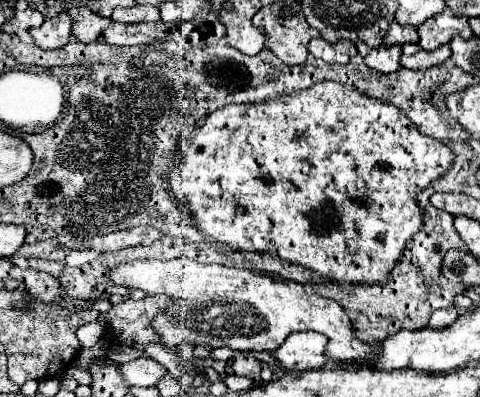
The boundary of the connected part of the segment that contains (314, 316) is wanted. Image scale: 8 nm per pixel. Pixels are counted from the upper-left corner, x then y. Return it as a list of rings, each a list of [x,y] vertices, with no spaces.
[[[175,258],[175,260],[125,262],[125,264],[119,264],[117,268],[113,268],[109,272],[109,278],[117,286],[139,288],[139,290],[145,290],[149,296],[167,294],[171,298],[169,312],[161,312],[161,316],[157,316],[157,320],[153,322],[153,328],[157,328],[157,332],[161,332],[161,340],[165,340],[165,344],[179,346],[183,342],[191,342],[195,346],[205,344],[209,348],[227,346],[237,352],[255,352],[255,350],[261,352],[261,350],[277,350],[291,332],[317,330],[329,338],[325,354],[341,364],[371,362],[375,358],[373,350],[365,342],[361,342],[357,336],[353,336],[349,318],[345,316],[343,308],[335,300],[319,296],[319,294],[307,290],[303,284],[285,280],[281,276],[259,274],[259,272],[245,270],[245,268],[229,268],[229,266],[221,266],[221,264],[201,264],[201,262],[195,262],[189,258]]]

